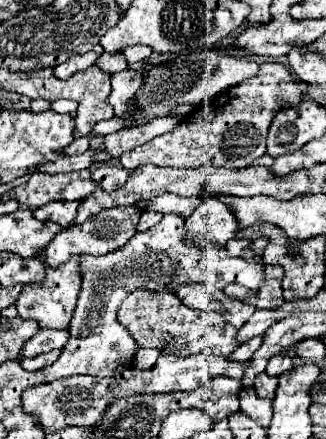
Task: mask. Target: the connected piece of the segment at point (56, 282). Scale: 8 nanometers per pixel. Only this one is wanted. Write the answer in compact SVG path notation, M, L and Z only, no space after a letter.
M72 256L64 266L58 266L56 270L46 270L46 280L42 284L30 284L20 292L20 298L16 302L18 316L24 320L36 320L38 326L44 328L60 328L66 330L72 320L72 312L76 306L76 298L80 292L80 258Z

